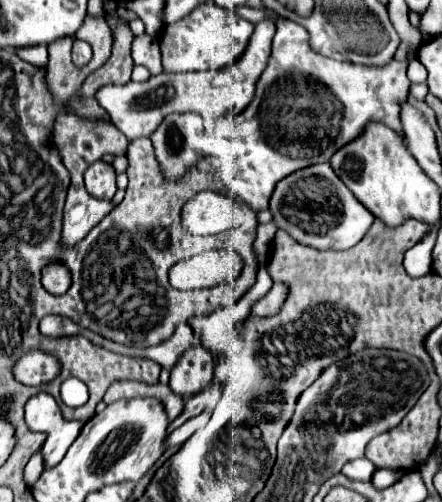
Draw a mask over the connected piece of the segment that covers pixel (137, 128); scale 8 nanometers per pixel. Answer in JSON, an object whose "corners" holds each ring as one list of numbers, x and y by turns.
{"corners":[[264,20,256,24,256,30,250,38,250,44,240,60,234,64,214,72,186,72,186,74,160,74,152,76,148,82,128,82,124,86,104,86,98,90,96,98,100,106,110,114,112,124,124,132,128,140,152,136,152,132,160,126,164,116,172,112,196,112,204,118,220,118,226,112,234,110,236,114,242,112,254,96,256,80,268,66,268,56,272,52,272,36,274,36,274,22]]}

